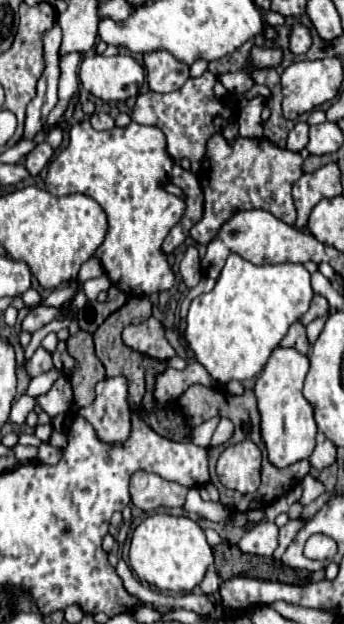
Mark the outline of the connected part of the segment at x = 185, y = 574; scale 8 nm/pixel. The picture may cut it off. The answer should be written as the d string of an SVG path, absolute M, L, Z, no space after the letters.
M157 513L143 519L131 537L129 565L141 581L165 591L191 591L201 583L207 567L213 563L213 551L203 529L189 517Z

